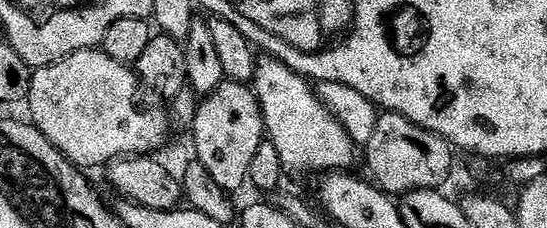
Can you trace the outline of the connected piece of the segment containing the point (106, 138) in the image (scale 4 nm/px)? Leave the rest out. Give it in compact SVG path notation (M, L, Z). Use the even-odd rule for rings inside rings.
M92 49L90 51L78 51L72 55L65 55L58 63L51 63L48 67L38 68L37 73L32 74L31 88L27 94L25 103L26 106L31 106L31 115L29 115L30 122L35 124L36 129L39 130L70 163L75 164L75 166L80 169L99 166L102 168L104 165L114 163L116 159L126 159L137 155L154 156L156 153L159 153L155 151L161 150L167 143L167 131L169 132L168 112L166 110L142 111L142 109L135 104L135 94L137 94L138 91L141 91L141 84L137 78L136 72L132 70L128 64L113 61L113 57L109 57L101 49Z

